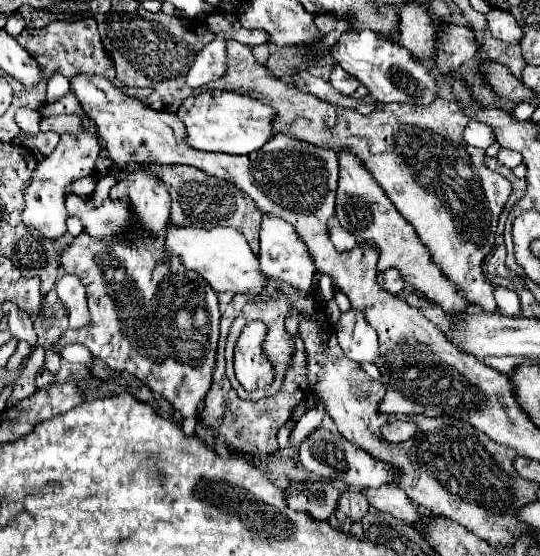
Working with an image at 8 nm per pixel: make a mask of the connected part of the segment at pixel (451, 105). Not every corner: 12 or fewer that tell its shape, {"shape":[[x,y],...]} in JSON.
{"shape":[[227,40],[215,90],[275,130],[357,156],[463,296],[483,258],[511,184],[463,142],[455,102],[371,118],[275,78]]}

